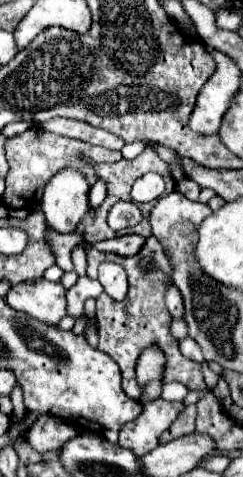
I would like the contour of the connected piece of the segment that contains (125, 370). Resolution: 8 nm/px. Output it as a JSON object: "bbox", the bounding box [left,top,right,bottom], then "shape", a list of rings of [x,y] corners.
{"bbox":[88,236,204,400],"shape":[[[156,236],[146,238],[146,244],[140,248],[140,252],[136,256],[130,258],[122,258],[118,254],[106,254],[100,252],[96,248],[88,248],[88,276],[96,278],[98,276],[98,264],[104,260],[112,260],[116,264],[120,264],[126,274],[128,274],[128,296],[124,302],[116,302],[116,300],[106,300],[106,298],[98,298],[96,300],[96,320],[98,320],[98,334],[100,334],[100,344],[98,350],[106,352],[118,366],[122,372],[122,390],[126,392],[128,398],[138,400],[140,398],[140,384],[136,380],[136,362],[140,358],[140,354],[148,348],[148,346],[160,346],[164,356],[166,356],[166,370],[162,374],[162,382],[182,382],[186,384],[190,390],[196,388],[204,388],[204,374],[198,362],[188,360],[186,356],[182,356],[180,348],[178,348],[178,340],[172,338],[170,334],[170,322],[172,316],[164,304],[164,296],[166,290],[172,286],[172,264],[160,244],[160,240],[156,240]]]}

